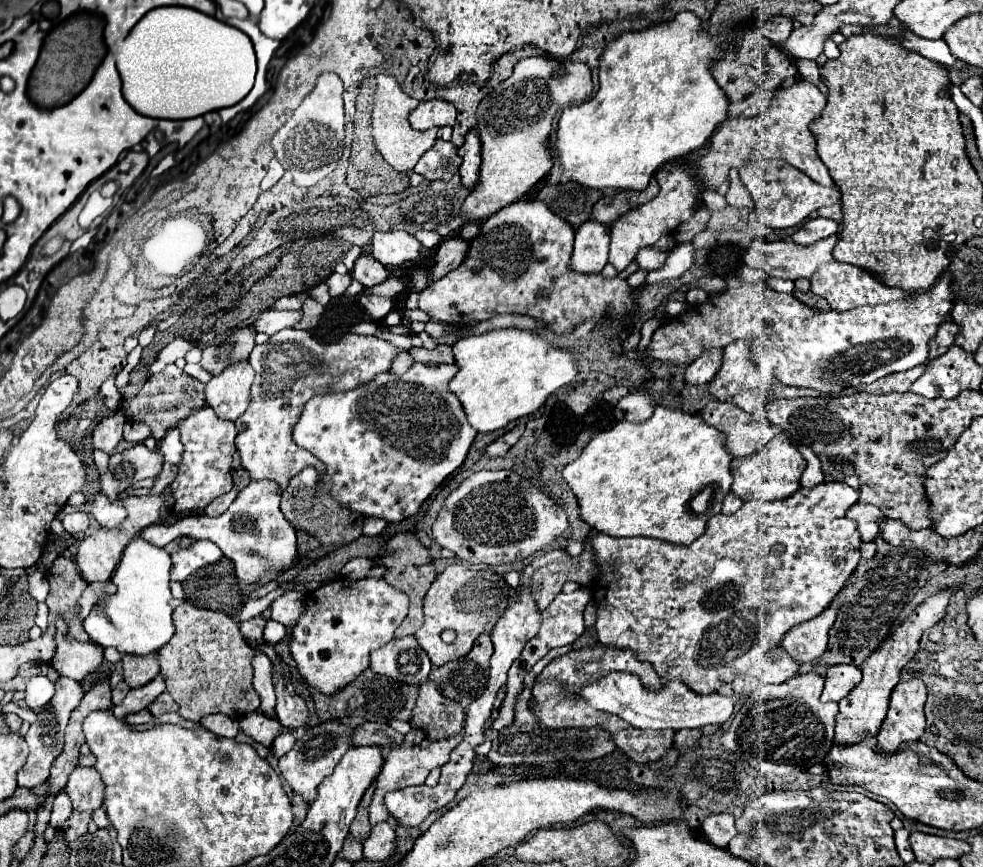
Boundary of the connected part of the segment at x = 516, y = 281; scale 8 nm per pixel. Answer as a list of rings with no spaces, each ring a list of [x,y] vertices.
[[[516,201],[512,205],[506,205],[490,219],[486,219],[480,233],[470,243],[470,253],[466,261],[420,293],[420,309],[426,311],[432,321],[464,325],[490,319],[498,313],[520,313],[546,321],[548,329],[552,329],[554,333],[572,331],[576,325],[590,317],[626,317],[626,313],[630,313],[630,301],[634,301],[634,293],[628,283],[618,277],[604,279],[600,273],[586,275],[570,271],[568,263],[572,255],[572,245],[574,229],[566,221],[556,217],[544,203]]]

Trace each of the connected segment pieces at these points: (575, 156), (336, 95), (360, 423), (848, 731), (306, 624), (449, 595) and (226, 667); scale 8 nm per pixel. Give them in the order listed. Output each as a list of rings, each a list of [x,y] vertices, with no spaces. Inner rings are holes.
[[[678,13],[674,21],[656,25],[638,33],[624,33],[608,43],[600,59],[600,89],[598,93],[580,105],[570,105],[562,111],[556,139],[550,141],[550,149],[556,151],[560,167],[570,181],[576,181],[590,189],[644,189],[654,171],[662,165],[680,159],[712,137],[716,127],[728,113],[728,97],[710,75],[708,65],[722,55],[720,43],[726,39],[734,43],[736,31],[726,31],[718,37],[710,37],[702,27],[702,21],[694,13]]]
[[[322,73],[318,77],[318,83],[314,91],[300,103],[300,107],[294,111],[294,115],[278,129],[278,133],[272,137],[272,147],[276,151],[276,159],[282,163],[286,171],[292,173],[292,179],[298,187],[312,187],[324,177],[328,177],[342,157],[344,151],[344,103],[342,103],[342,81],[336,73]]]
[[[414,363],[404,375],[382,373],[352,391],[330,391],[312,397],[294,427],[294,443],[320,459],[330,477],[330,497],[342,507],[364,517],[380,517],[388,523],[400,523],[420,511],[422,503],[452,475],[466,459],[476,437],[458,397],[448,391],[458,365]]]
[[[954,589],[936,593],[928,597],[922,605],[916,607],[916,611],[886,639],[882,645],[866,659],[866,665],[862,665],[862,681],[840,701],[840,715],[834,731],[834,745],[854,745],[866,737],[874,737],[886,717],[888,711],[888,699],[892,689],[898,685],[898,675],[902,667],[914,657],[918,651],[918,641],[924,633],[924,629],[936,625],[946,615],[946,605]]]
[[[384,577],[350,581],[334,579],[308,595],[306,613],[294,625],[290,651],[306,687],[336,693],[370,665],[370,651],[384,647],[408,613],[406,593],[394,589]]]
[[[458,563],[448,565],[446,571],[436,577],[436,581],[432,583],[432,587],[428,589],[428,593],[424,597],[424,625],[414,633],[418,645],[426,651],[430,661],[438,667],[452,659],[464,657],[472,649],[478,635],[486,633],[494,627],[498,613],[502,613],[502,609],[506,609],[506,601],[508,601],[510,593],[512,593],[512,589],[506,587],[504,579],[494,571],[488,571],[488,569],[474,571],[474,569],[468,569]],[[444,629],[456,631],[458,637],[454,643],[446,645],[440,639],[440,633]]]
[[[190,601],[178,605],[172,613],[176,633],[162,649],[158,663],[164,673],[166,691],[180,705],[180,715],[200,721],[210,713],[224,713],[240,719],[260,707],[260,697],[252,687],[254,647],[242,637],[240,625],[226,613],[196,607]]]

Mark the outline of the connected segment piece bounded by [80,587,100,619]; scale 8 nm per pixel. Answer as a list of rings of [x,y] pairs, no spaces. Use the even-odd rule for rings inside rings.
[[[88,587],[86,591],[84,591],[84,595],[82,595],[82,599],[80,599],[80,617],[84,619],[88,613],[90,613],[90,609],[98,603],[98,599],[100,599],[100,595],[94,591],[94,587]]]

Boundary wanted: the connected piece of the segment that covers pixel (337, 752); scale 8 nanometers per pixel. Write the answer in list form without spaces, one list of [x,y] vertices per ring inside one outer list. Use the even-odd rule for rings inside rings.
[[[326,721],[326,723],[318,723],[314,727],[308,727],[298,739],[296,745],[284,755],[280,757],[280,771],[286,779],[286,783],[292,787],[294,793],[298,793],[306,805],[314,803],[316,797],[316,789],[322,783],[324,777],[332,775],[334,767],[338,765],[338,761],[342,759],[342,755],[350,749],[350,727],[340,725],[338,721]]]

